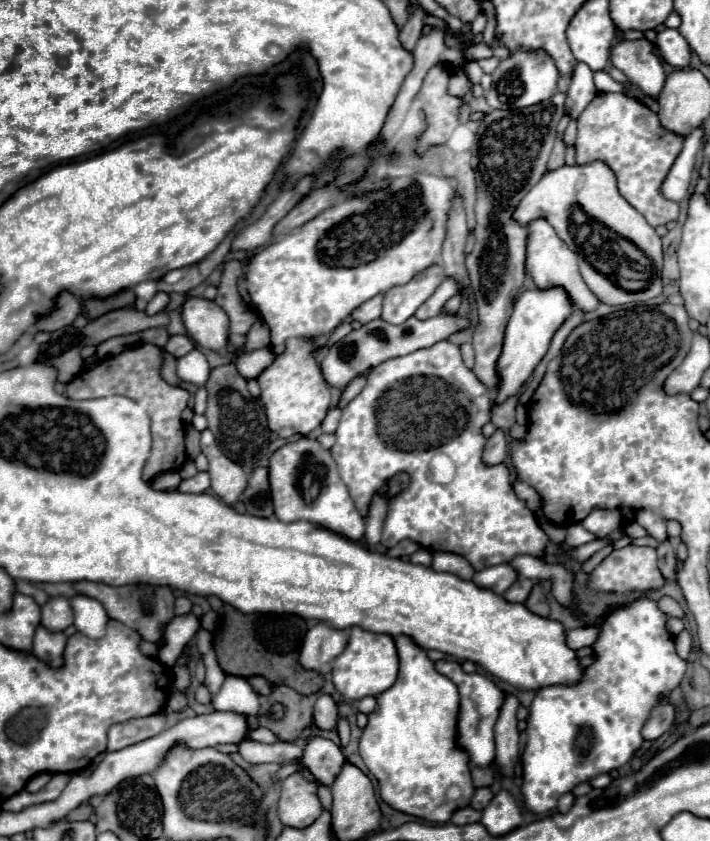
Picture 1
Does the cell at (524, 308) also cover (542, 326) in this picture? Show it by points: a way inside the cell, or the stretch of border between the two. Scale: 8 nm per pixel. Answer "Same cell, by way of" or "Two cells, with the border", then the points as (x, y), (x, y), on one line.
Same cell, by way of (528, 304), (544, 320)

